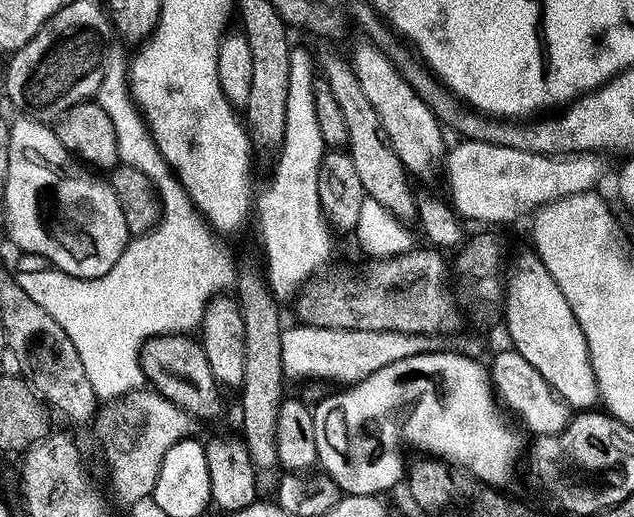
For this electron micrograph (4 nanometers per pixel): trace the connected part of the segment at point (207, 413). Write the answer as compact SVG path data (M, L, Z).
M165 333L162 337L149 337L142 345L142 374L147 382L150 381L155 390L167 397L174 405L179 405L181 409L189 413L191 418L198 419L203 417L204 420L210 421L213 417L218 417L222 413L220 405L220 386L218 381L212 375L212 367L208 367L208 359L202 350L201 340L193 336L183 335L181 333Z

